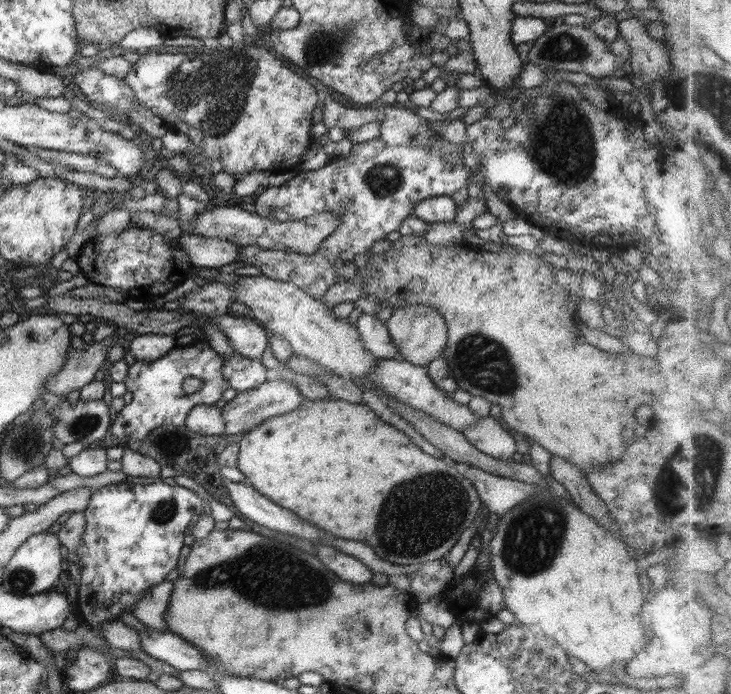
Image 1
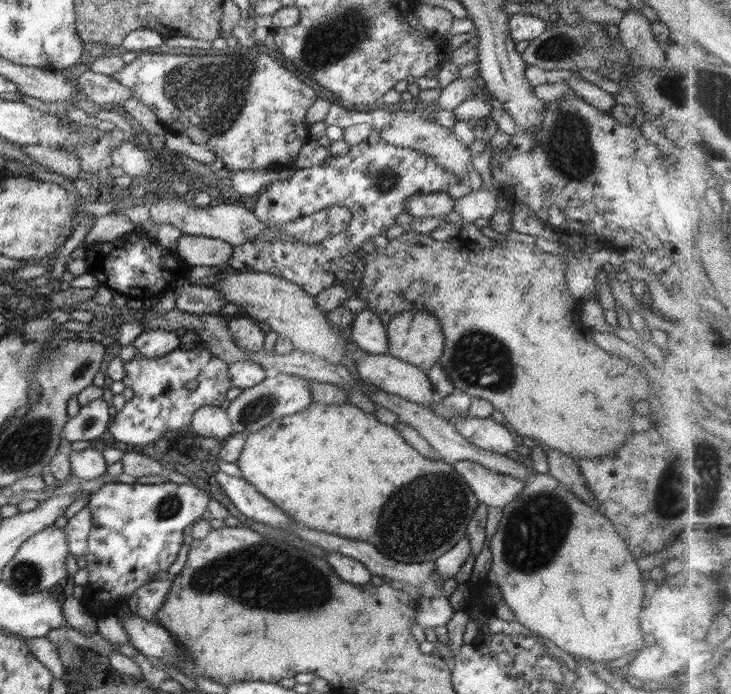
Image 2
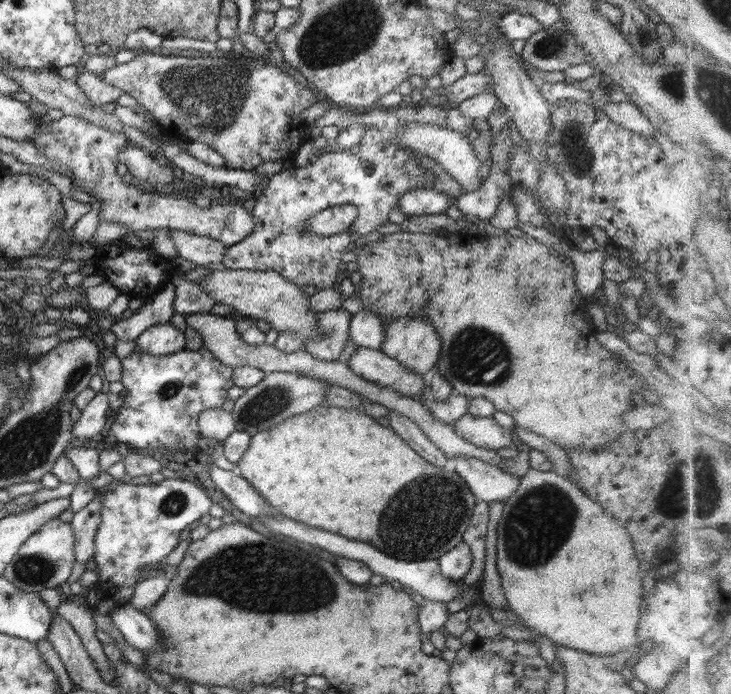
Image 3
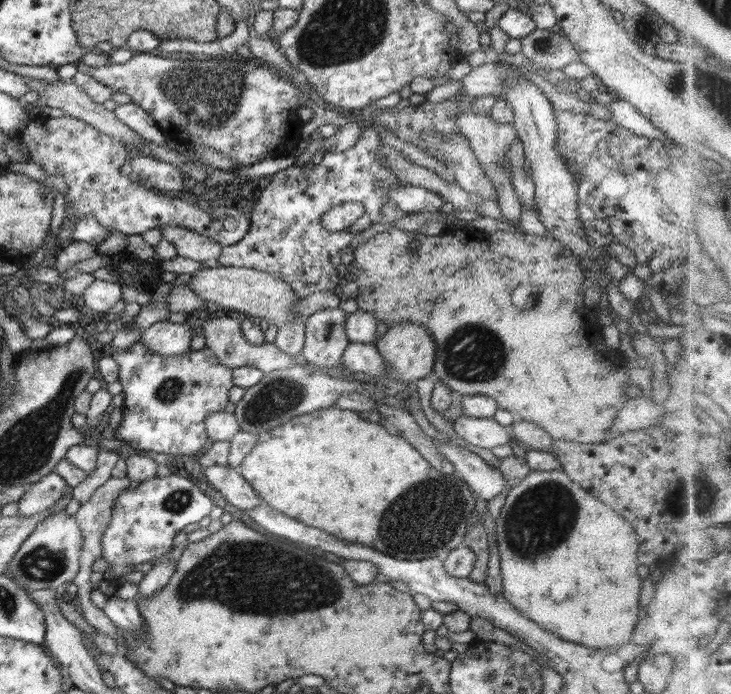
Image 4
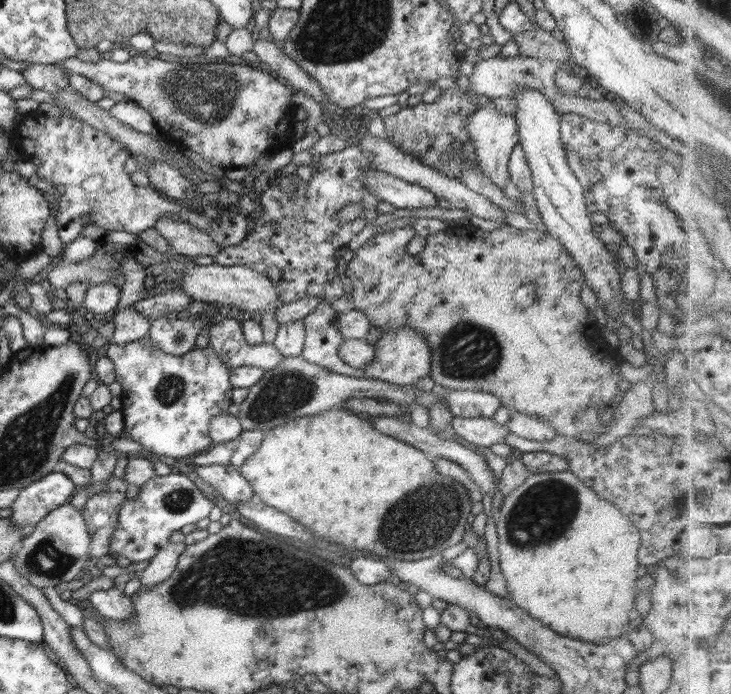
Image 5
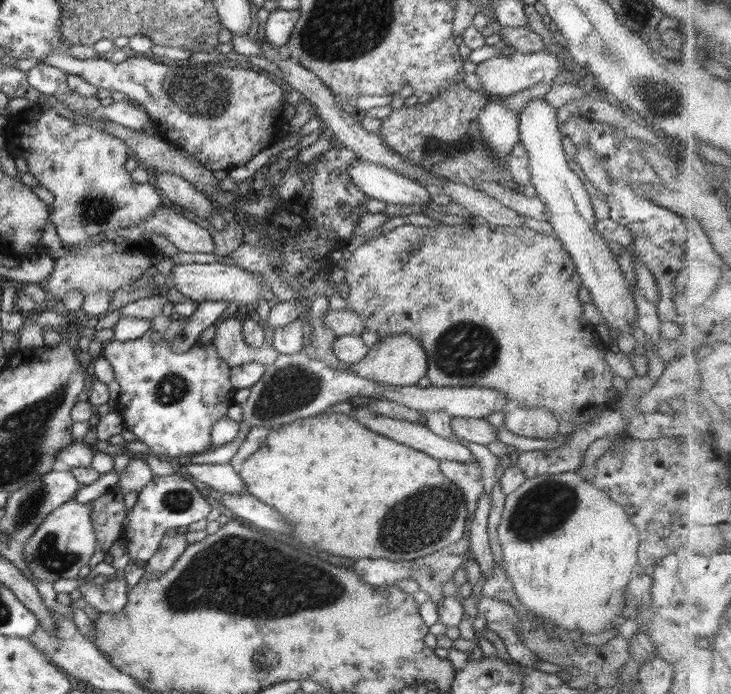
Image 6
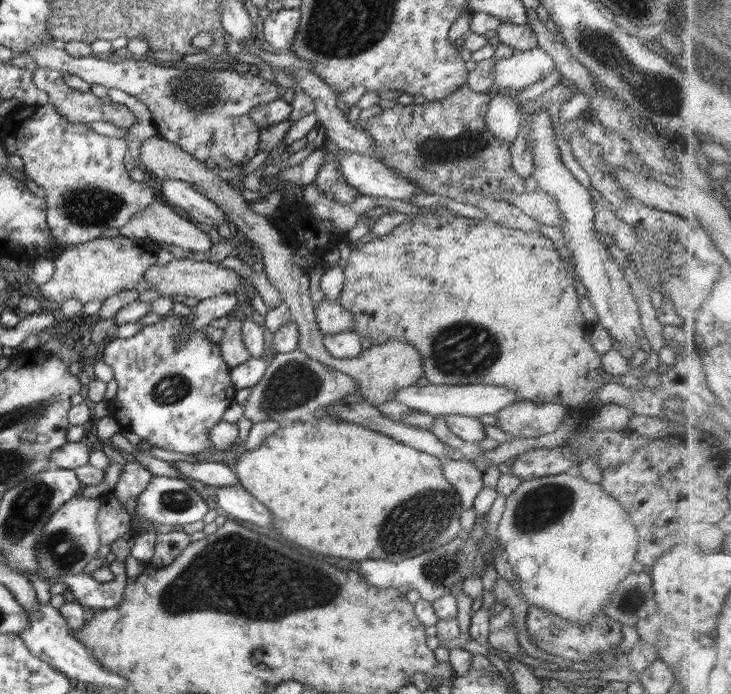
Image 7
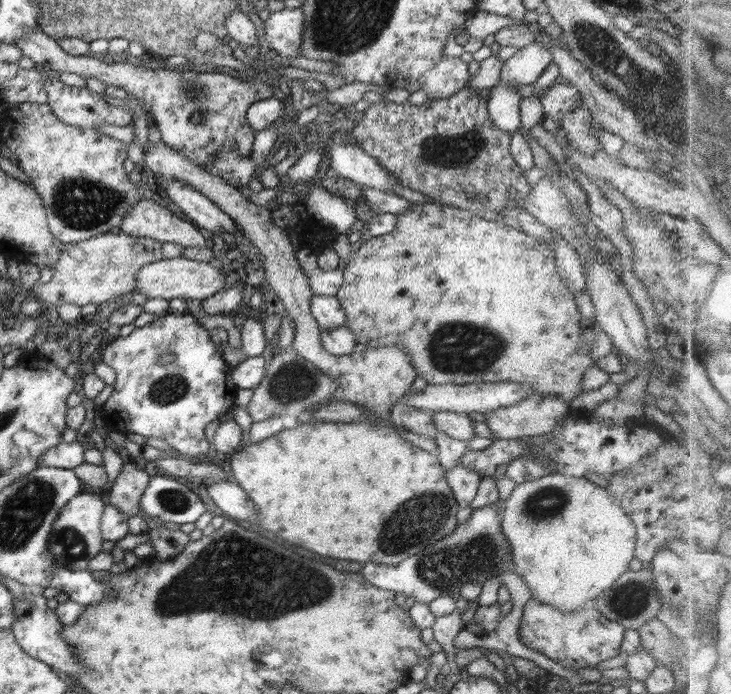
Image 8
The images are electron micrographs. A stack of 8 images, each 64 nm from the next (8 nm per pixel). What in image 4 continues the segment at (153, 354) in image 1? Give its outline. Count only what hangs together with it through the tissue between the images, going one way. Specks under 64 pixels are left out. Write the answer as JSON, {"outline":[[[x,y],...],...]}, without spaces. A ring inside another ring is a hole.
{"outline":[[[160,320],[142,331],[140,342],[148,344],[148,350],[164,355],[181,355],[190,351],[192,344],[192,321],[172,323]]]}

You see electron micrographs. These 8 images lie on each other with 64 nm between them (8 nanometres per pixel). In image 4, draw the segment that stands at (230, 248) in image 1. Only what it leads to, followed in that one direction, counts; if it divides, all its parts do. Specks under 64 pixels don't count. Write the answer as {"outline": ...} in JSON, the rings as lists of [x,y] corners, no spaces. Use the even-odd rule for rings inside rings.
{"outline":[[[170,225],[162,226],[160,230],[163,237],[176,247],[177,256],[198,262],[216,263],[218,256],[222,254],[224,246],[194,230]]]}

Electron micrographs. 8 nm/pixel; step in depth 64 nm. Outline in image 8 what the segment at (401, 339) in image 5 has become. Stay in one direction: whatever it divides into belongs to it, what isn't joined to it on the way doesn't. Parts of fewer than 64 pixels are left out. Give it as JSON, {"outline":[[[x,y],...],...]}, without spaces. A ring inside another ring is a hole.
{"outline":[[[162,141],[149,143],[144,151],[144,164],[155,172],[161,183],[171,180],[187,183],[212,200],[236,222],[244,236],[260,250],[255,267],[258,282],[273,289],[286,307],[288,316],[294,321],[295,336],[290,350],[338,381],[342,392],[340,401],[352,402],[371,412],[366,421],[354,423],[309,420],[299,422],[296,428],[284,429],[257,444],[246,445],[223,459],[227,468],[232,471],[232,480],[236,481],[240,488],[246,491],[250,501],[256,502],[256,506],[260,508],[260,528],[270,530],[272,534],[322,556],[354,562],[380,562],[386,565],[397,565],[410,555],[418,554],[430,544],[453,534],[459,526],[456,512],[461,506],[447,483],[446,471],[440,465],[439,458],[400,437],[399,433],[395,432],[396,426],[389,420],[390,408],[400,403],[418,378],[412,365],[412,357],[406,353],[406,349],[392,345],[367,348],[362,352],[344,356],[330,354],[321,343],[319,324],[310,313],[310,302],[314,296],[310,279],[298,265],[295,248],[289,239],[289,230],[274,225],[268,207],[256,206],[246,199],[240,188],[226,183],[222,177],[212,175],[202,165],[186,159],[180,151],[168,147]]]}

